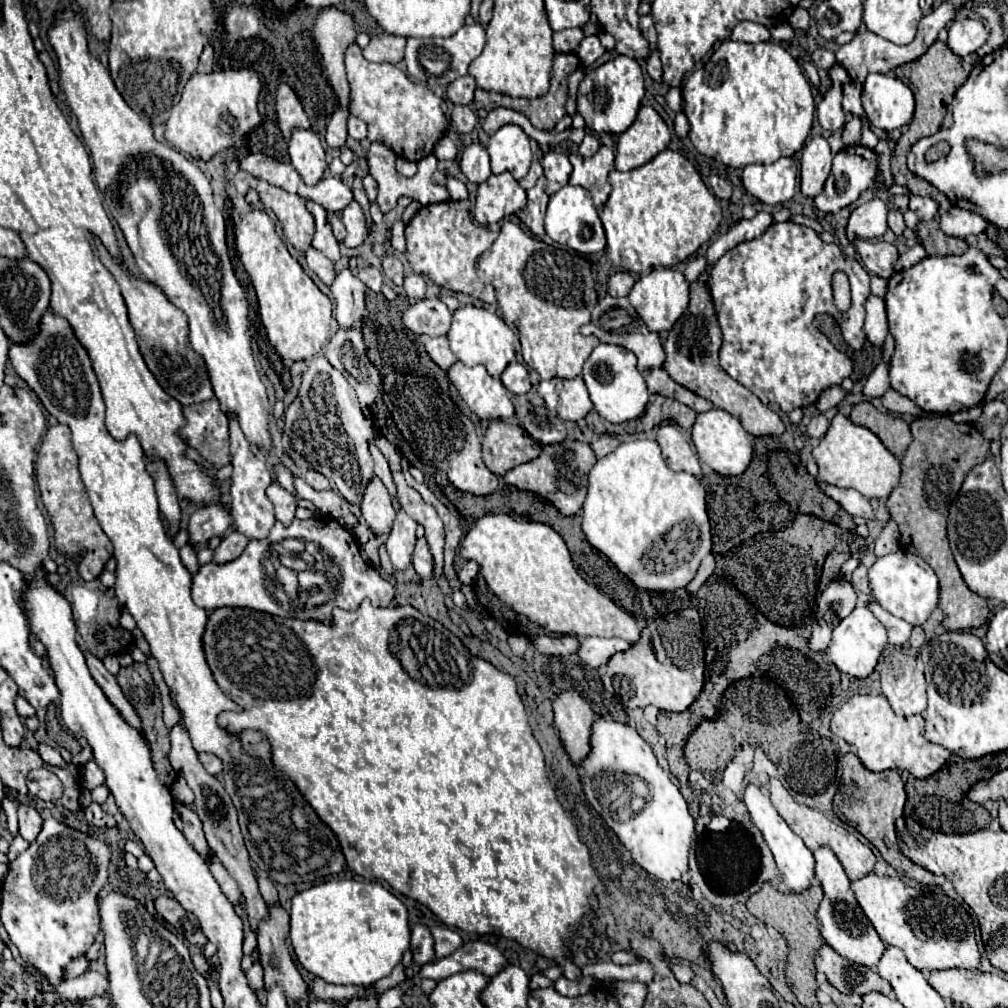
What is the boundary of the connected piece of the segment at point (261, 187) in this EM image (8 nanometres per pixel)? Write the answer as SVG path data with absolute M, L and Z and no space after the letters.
M236 171L234 187L238 193L246 193L254 187L266 209L272 209L284 229L284 235L298 251L306 251L314 235L314 217L306 209L306 201L300 195L292 195L280 187L274 187L262 179L250 177L246 171Z

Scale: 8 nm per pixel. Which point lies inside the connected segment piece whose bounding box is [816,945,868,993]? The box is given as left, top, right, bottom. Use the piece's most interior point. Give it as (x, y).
(842, 974)

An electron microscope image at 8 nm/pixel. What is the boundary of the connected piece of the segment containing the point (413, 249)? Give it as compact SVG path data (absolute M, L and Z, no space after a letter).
M446 201L446 203L432 203L422 207L416 217L406 225L406 259L414 273L428 275L436 285L468 293L488 305L496 303L494 287L484 285L476 277L476 259L494 243L496 235L484 227L478 225L468 209L468 203L464 201Z

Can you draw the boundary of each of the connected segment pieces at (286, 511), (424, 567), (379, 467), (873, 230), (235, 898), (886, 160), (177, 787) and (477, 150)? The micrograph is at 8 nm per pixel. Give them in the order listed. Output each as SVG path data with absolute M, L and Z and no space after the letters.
M272 483L266 489L266 495L268 495L268 499L274 505L274 517L282 525L290 525L290 521L294 519L294 511L296 511L298 499L290 491L286 491L282 485L278 485L278 483Z
M420 537L416 541L416 549L414 549L414 555L412 555L412 565L414 565L416 573L422 579L430 579L432 577L434 563L432 563L432 557L430 557L430 549L426 545L426 537Z
M370 445L370 451L372 451L372 457L374 457L374 473L376 473L376 477L378 477L378 479L386 485L386 489L388 489L388 493L390 493L390 497L392 497L392 501L394 501L394 505L396 505L396 509L398 509L398 507L400 507L400 503L398 503L396 483L394 483L394 479L392 479L390 467L388 467L388 463L386 463L384 455L378 451L378 447Z
M874 197L866 205L860 205L858 209L852 211L852 215L848 219L848 231L856 233L856 237L860 237L860 239L882 237L888 229L886 213L888 213L888 209L886 209L884 201Z
M212 855L212 857L210 857L210 861L208 861L208 867L210 867L210 871L212 871L214 879L218 881L218 885L222 887L222 893L228 897L228 901L230 901L232 905L238 905L238 903L240 903L240 899L242 899L240 889L238 889L236 881L226 873L224 865L222 865L222 863Z
M879 139L875 153L878 157L879 169L882 172L882 177L884 177L884 187L888 189L890 185L894 185L891 173L891 151L888 142L884 139Z
M178 777L178 781L170 787L170 791L174 793L174 799L184 803L184 805L190 805L194 801L194 793L192 789L186 785L186 779L184 777Z
M472 143L464 149L462 159L460 159L460 169L472 183L482 183L486 177L492 175L490 171L490 155L484 145Z

